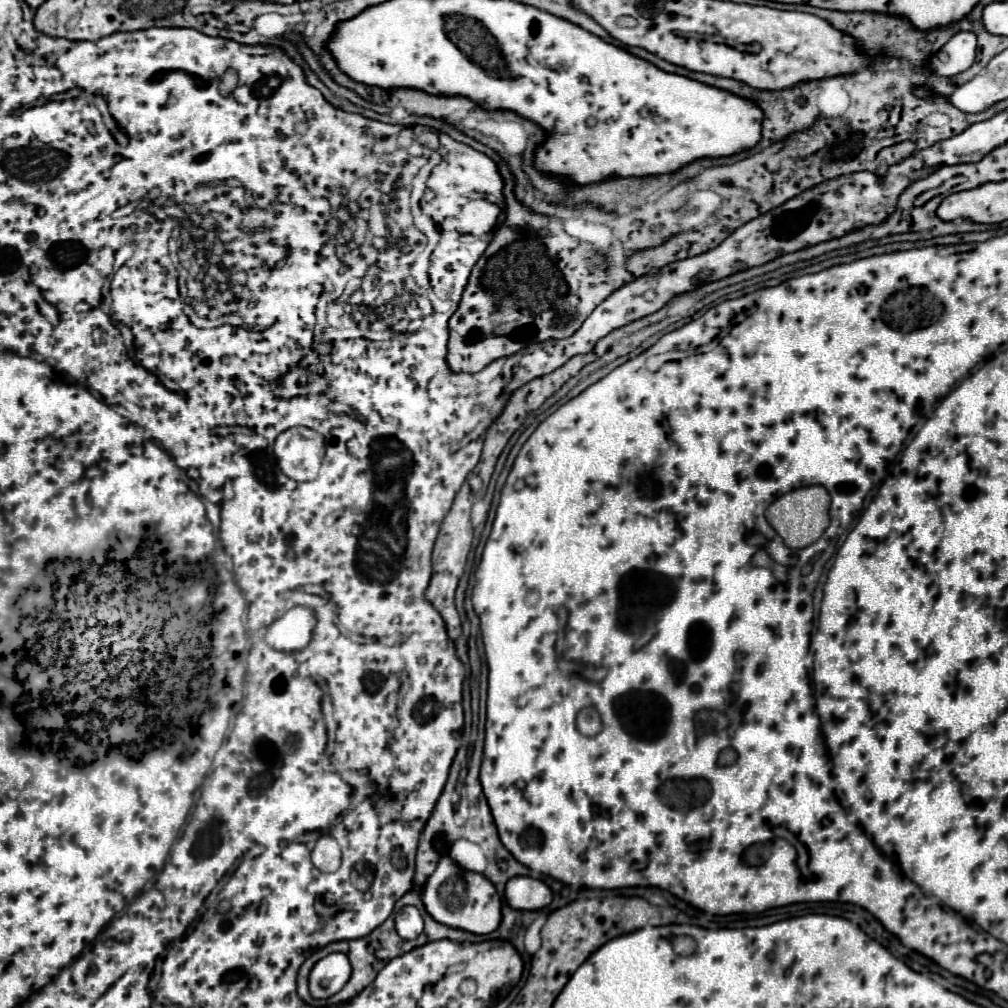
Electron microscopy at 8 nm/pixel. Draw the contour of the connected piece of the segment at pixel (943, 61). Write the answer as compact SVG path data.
M956 33L938 53L930 55L928 65L934 75L954 77L966 69L976 59L976 37L974 33Z

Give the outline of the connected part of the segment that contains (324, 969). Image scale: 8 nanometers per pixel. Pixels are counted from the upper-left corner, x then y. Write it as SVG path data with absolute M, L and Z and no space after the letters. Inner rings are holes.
M330 953L320 959L310 973L310 993L316 999L328 999L338 993L350 979L352 967L344 953Z

